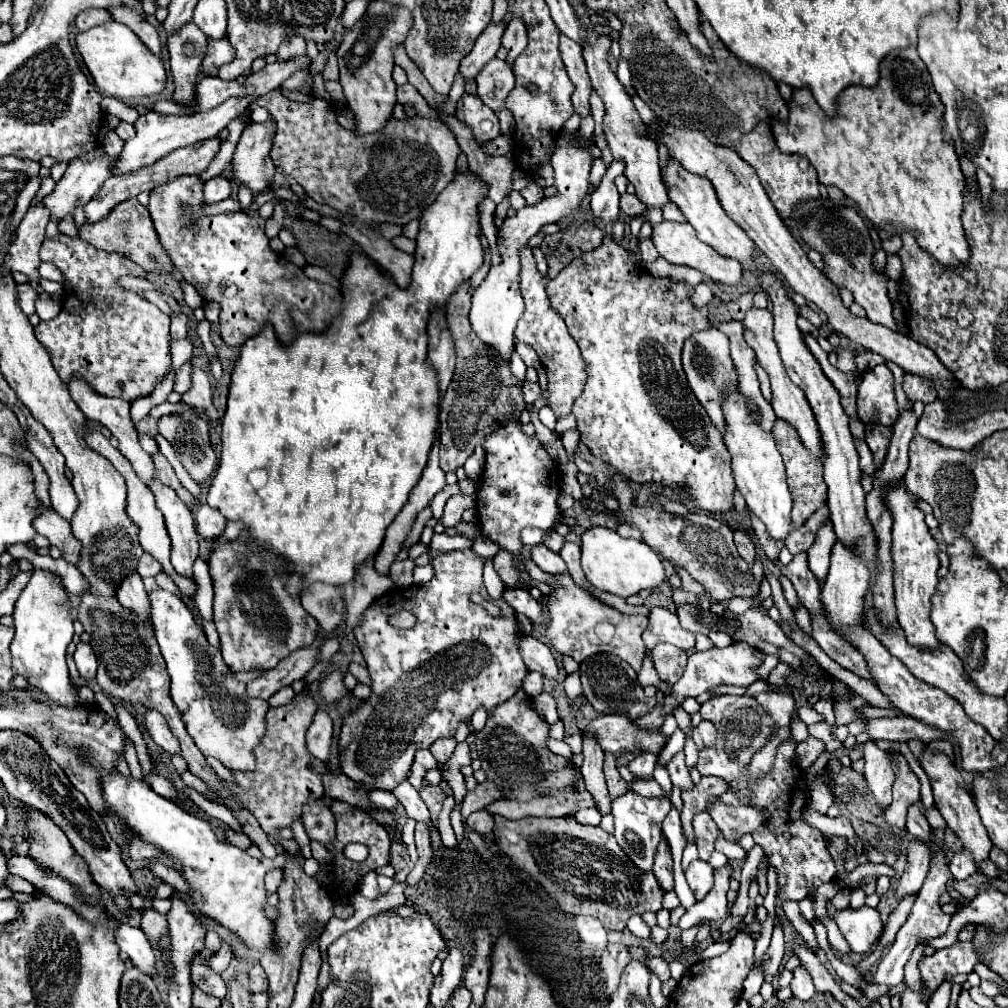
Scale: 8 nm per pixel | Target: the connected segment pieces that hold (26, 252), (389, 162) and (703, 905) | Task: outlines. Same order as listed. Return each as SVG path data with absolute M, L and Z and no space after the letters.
M43 204L31 206L17 228L15 238L9 244L9 252L3 258L3 272L23 272L29 278L29 284L37 292L37 300L49 300L49 294L39 286L39 248L45 238L45 226L49 222L49 212Z
M273 90L255 102L267 108L277 120L277 136L271 148L275 166L293 176L315 202L353 214L361 226L345 224L343 232L355 240L371 260L391 272L401 288L407 288L411 282L413 256L397 250L377 232L371 232L371 226L377 222L403 226L419 218L421 212L435 202L457 172L455 162L461 148L451 130L441 120L413 116L409 120L391 118L387 126L373 136L355 136L355 132L337 124L335 110L325 100L315 98L309 104L293 102L279 90Z
M723 866L719 870L715 870L715 886L711 888L711 892L697 902L697 906L689 908L681 920L679 920L679 928L687 930L691 926L695 926L701 920L723 920L729 914L729 906L727 906L727 890L729 890L729 878L731 878L731 868Z

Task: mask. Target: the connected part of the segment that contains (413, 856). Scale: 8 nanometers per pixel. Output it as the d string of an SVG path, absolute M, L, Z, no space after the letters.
M409 819L404 825L402 830L402 840L407 845L408 854L410 856L410 861L412 864L416 863L418 860L417 849L414 840L416 821Z

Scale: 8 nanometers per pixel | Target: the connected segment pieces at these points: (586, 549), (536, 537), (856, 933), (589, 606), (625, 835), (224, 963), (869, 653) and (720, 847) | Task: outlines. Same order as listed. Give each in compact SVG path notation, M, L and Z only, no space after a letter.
M593 526L581 536L581 568L595 588L621 598L629 598L647 588L659 588L667 582L663 558L653 548L649 548L643 540L621 538L615 530L603 526Z
M558 516L553 526L547 530L539 528L525 528L521 532L521 542L524 545L535 546L542 543L542 538L545 534L556 531L557 527L561 524L561 517Z
M847 906L835 910L835 922L845 940L849 942L851 950L857 954L867 952L883 930L879 912L871 906L861 906L861 908Z
M559 574L557 576L561 586L551 588L551 596L547 600L549 606L549 624L545 636L551 642L551 648L561 652L561 654L571 654L577 662L583 662L585 658L607 652L623 658L629 662L635 672L641 670L641 662L645 658L645 644L643 644L643 630L647 628L647 618L645 616L627 616L621 614L619 610L599 602L593 598L589 592L579 588L571 574Z
M627 792L621 798L615 798L611 802L611 814L615 816L615 838L623 850L627 850L627 856L637 864L641 870L651 870L657 844L661 840L661 822L667 816L671 808L671 802L667 798L643 798L635 792Z
M223 942L223 944L221 944L221 950L219 950L213 958L209 958L209 966L211 966L211 970L213 970L213 972L223 974L223 972L227 970L227 966L229 966L231 958L233 958L233 954L231 954L231 950L227 948L227 944Z
M853 628L849 632L849 638L851 638L851 642L855 642L857 650L865 656L865 660L869 664L869 672L875 678L879 690L907 716L943 732L959 748L959 756L961 756L961 762L963 762L961 768L965 772L981 774L981 772L987 772L987 770L995 770L995 762L991 758L995 740L991 740L991 734L987 734L987 730L983 726L979 726L977 722L971 722L967 718L963 706L959 706L959 702L955 702L955 698L951 698L947 692L935 688L935 686L915 678L907 670L907 666L903 666L903 662L899 662L899 658L891 656L889 650L865 628Z
M719 835L716 840L715 849L723 853L729 860L742 860L746 857L746 852L739 844L727 841L722 835Z

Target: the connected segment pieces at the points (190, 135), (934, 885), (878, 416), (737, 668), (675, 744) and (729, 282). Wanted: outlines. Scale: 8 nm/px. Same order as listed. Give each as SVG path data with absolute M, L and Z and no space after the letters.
M245 96L245 98L229 98L225 100L221 106L207 110L207 112L199 112L193 116L161 116L157 112L147 112L145 116L139 116L139 120L135 122L135 138L125 142L123 152L113 160L111 166L111 176L119 176L119 174L127 174L133 170L139 170L143 166L149 166L151 162L157 162L159 158L163 158L165 154L169 154L171 150L177 150L181 146L189 146L195 144L199 140L207 140L207 138L215 138L223 128L227 128L227 124L237 118L243 110L247 110L247 106L253 102L253 96Z
M937 850L935 856L933 856L933 860L931 860L931 870L929 870L929 874L927 874L927 880L925 880L921 892L919 892L917 898L915 898L915 904L913 904L913 910L911 910L907 922L901 926L901 930L897 932L897 938L895 938L893 946L891 946L889 952L881 958L881 962L877 964L873 976L871 976L871 978L873 978L873 984L885 984L885 986L889 986L889 988L899 986L899 984L903 982L903 968L905 968L907 960L911 958L911 954L913 954L915 946L919 944L919 940L921 940L921 938L923 938L923 940L929 940L929 938L935 938L935 936L943 936L943 934L947 932L951 916L943 914L943 910L941 910L941 906L939 906L939 896L941 896L943 892L947 892L945 884L947 884L949 876L951 876L951 872L949 872L949 868L947 868L945 854L943 854L941 850Z
M879 364L863 374L857 392L857 416L865 424L895 424L897 402L893 390L893 374L885 364Z
M733 644L727 648L709 648L705 652L695 652L693 656L689 656L689 662L687 662L683 676L673 686L673 696L665 698L665 708L655 706L655 710L651 710L649 714L635 720L635 724L639 728L645 728L645 730L661 726L665 712L673 712L673 706L681 704L685 696L699 696L713 686L721 686L721 684L725 684L725 686L749 686L749 684L753 684L757 680L757 674L753 672L753 668L759 664L759 658L755 658L753 652L755 650L747 644Z
M677 728L677 730L671 735L665 748L658 756L658 762L666 766L672 757L679 751L682 751L685 744L685 734Z
M661 222L659 226L653 228L653 234L651 234L651 240L655 244L655 248L659 250L659 254L663 258L667 258L671 264L683 264L683 266L689 266L689 268L695 268L699 272L703 272L707 278L711 278L713 282L719 282L719 284L725 284L725 286L735 286L739 284L741 280L741 274L743 274L743 268L739 262L731 260L731 258L723 258L719 256L711 246L707 246L705 242L701 242L693 230L691 224L679 224L679 222Z

